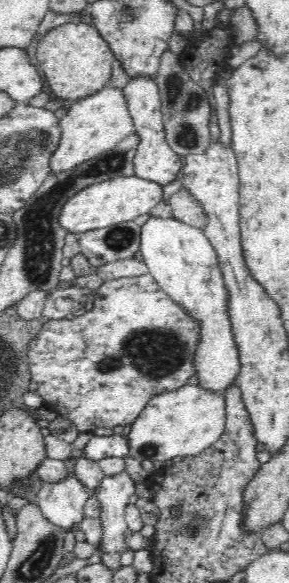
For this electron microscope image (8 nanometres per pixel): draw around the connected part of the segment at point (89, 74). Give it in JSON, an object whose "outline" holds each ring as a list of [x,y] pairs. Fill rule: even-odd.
{"outline":[[[80,20],[55,25],[46,33],[38,35],[30,52],[35,64],[39,64],[41,72],[45,74],[52,97],[67,98],[71,102],[109,84],[115,61],[108,43],[96,27]]]}

